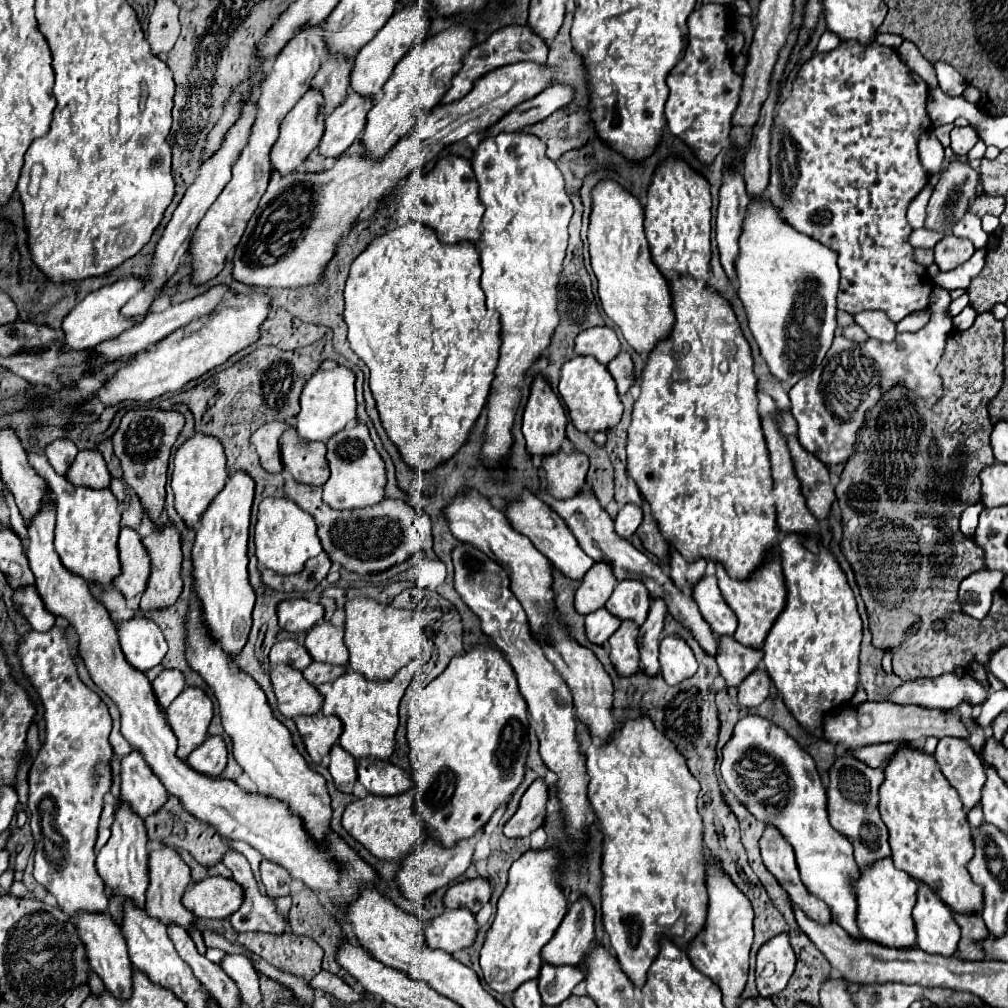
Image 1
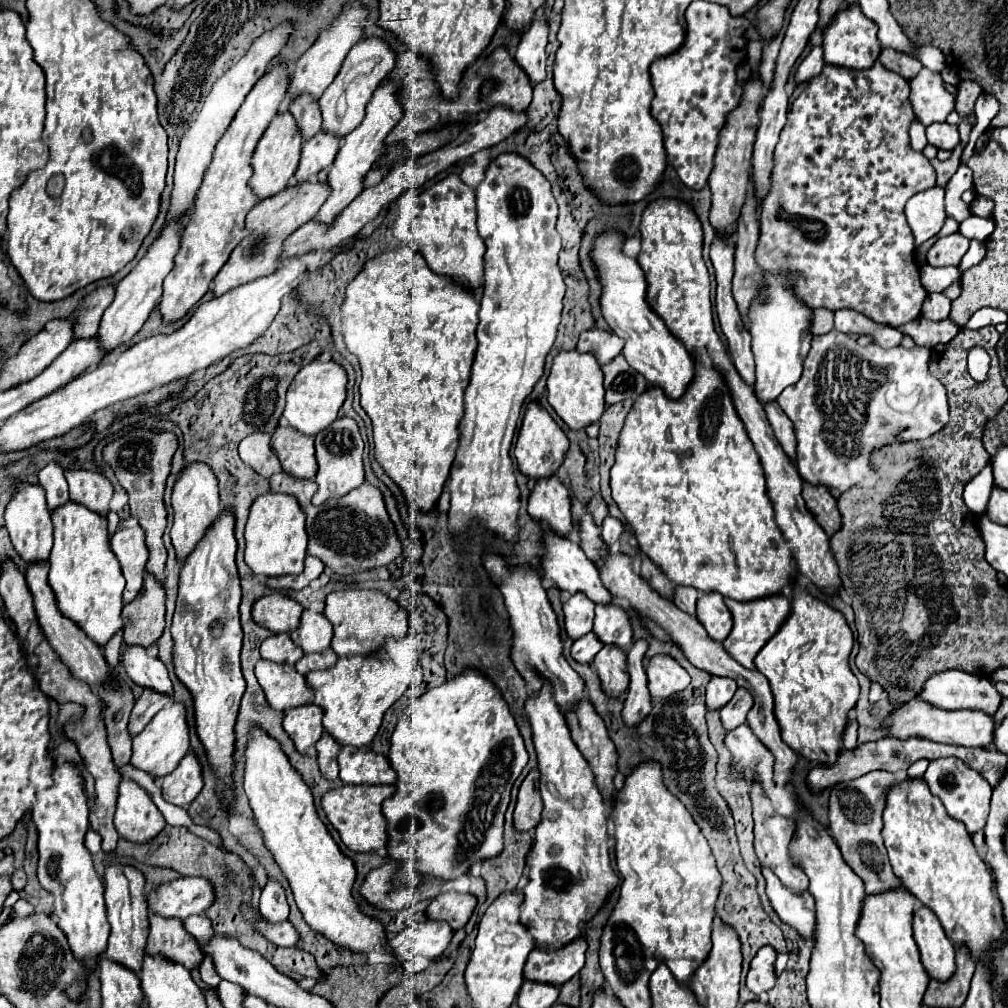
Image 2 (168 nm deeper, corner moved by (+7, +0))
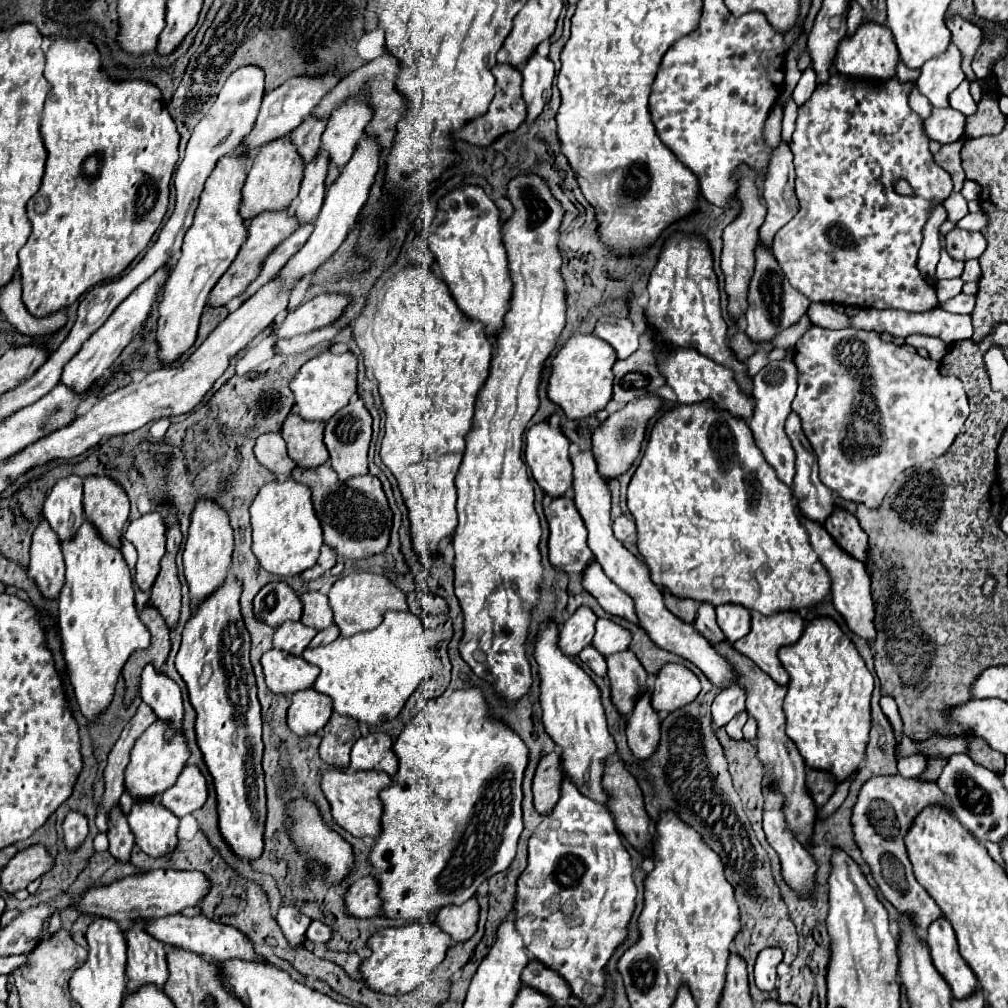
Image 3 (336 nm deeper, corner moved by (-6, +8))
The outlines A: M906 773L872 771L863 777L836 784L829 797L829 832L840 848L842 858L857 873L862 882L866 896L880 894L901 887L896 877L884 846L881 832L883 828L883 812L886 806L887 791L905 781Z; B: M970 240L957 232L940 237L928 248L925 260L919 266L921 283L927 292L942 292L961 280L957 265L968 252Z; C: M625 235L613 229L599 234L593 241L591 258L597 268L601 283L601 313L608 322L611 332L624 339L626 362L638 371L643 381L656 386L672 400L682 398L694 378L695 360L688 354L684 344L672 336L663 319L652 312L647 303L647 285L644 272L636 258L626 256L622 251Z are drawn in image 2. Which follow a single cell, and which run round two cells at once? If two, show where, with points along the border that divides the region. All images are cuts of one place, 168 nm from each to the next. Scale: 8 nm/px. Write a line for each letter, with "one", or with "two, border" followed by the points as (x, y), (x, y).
A: one
B: two, border (924, 260), (932, 266), (956, 266)
C: one

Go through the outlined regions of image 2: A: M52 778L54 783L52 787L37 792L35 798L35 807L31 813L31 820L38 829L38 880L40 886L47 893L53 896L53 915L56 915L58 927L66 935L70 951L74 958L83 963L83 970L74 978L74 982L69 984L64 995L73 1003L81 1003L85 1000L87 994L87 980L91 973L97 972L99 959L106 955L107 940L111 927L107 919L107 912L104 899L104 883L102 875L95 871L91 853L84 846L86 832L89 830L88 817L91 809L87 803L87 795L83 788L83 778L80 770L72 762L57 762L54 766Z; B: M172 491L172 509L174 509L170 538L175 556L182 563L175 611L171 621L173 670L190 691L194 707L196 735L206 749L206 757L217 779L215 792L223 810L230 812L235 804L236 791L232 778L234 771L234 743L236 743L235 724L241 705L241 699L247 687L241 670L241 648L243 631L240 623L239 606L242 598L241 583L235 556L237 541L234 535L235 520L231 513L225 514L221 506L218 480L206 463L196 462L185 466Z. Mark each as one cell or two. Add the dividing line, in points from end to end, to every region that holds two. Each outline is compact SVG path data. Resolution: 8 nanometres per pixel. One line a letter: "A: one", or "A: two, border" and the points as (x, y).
A: one
B: two, border (222, 511), (202, 537), (183, 563)

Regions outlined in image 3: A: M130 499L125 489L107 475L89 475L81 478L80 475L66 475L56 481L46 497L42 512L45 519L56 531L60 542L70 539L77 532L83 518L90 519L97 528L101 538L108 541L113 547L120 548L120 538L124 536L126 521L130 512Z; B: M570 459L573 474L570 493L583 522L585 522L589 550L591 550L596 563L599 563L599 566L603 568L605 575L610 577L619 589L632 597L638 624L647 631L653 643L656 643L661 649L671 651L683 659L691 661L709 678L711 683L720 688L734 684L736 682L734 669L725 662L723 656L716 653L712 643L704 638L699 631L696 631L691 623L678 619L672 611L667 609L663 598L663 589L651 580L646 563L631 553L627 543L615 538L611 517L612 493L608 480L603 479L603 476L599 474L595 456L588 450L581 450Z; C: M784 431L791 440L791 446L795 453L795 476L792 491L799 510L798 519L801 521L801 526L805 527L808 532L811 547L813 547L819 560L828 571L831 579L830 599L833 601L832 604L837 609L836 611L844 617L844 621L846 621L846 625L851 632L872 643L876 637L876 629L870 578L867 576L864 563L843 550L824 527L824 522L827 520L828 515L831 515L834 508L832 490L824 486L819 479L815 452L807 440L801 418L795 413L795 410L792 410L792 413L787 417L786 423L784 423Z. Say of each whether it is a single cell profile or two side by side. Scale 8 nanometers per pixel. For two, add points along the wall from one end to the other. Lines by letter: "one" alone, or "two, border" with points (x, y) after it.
A: two, border (84, 478), (82, 508), (85, 516)
B: one
C: two, border (799, 512), (811, 518), (823, 524)

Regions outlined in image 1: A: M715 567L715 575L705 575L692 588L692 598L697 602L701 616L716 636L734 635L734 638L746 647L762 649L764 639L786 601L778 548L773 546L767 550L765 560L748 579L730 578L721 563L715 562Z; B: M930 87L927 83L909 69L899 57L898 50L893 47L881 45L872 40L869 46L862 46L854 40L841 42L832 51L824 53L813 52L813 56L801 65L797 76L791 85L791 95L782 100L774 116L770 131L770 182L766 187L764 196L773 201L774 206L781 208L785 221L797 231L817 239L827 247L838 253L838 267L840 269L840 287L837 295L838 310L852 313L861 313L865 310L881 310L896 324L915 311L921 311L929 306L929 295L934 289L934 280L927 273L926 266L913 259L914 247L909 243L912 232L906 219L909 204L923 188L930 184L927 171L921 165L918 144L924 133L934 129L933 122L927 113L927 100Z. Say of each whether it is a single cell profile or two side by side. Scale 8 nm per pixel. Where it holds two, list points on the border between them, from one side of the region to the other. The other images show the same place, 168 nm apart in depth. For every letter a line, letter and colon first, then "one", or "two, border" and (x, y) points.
A: two, border (715, 575), (722, 598), (737, 620), (734, 634)
B: one

